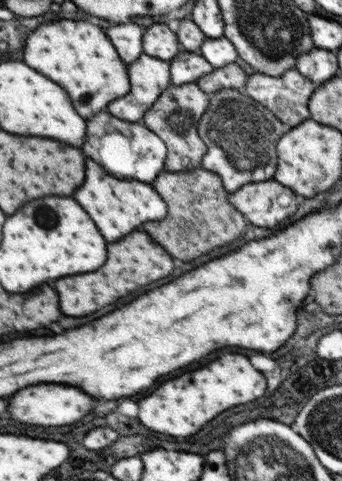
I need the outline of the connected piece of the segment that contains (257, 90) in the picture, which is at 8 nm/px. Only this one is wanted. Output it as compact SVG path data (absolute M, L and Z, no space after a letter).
M296 70L285 72L282 76L250 71L243 90L270 112L274 112L284 124L298 126L310 118L308 100L314 92L314 84Z

